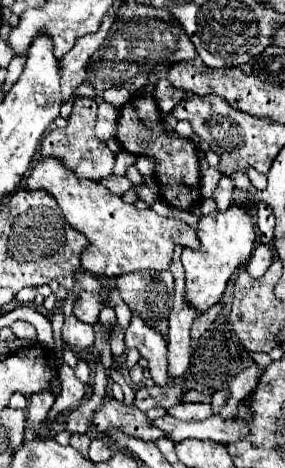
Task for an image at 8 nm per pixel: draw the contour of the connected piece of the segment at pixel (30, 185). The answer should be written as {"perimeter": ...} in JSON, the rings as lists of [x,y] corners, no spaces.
{"perimeter":[[[42,157],[26,177],[26,189],[44,189],[56,199],[66,221],[88,239],[88,247],[80,255],[80,265],[96,275],[116,277],[140,269],[164,271],[170,265],[176,245],[192,249],[198,245],[196,231],[184,221],[160,217],[152,209],[140,211],[136,205],[124,203],[122,197],[110,193],[102,183],[76,177],[58,157]]]}

